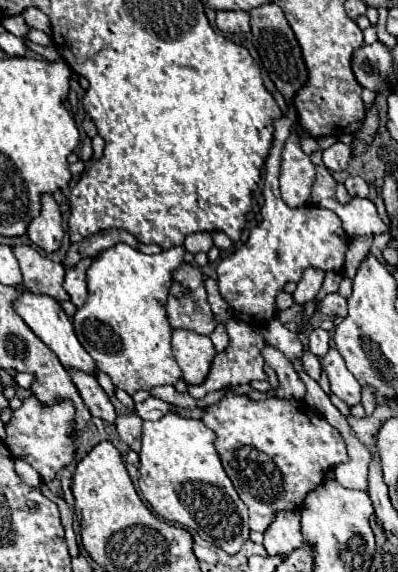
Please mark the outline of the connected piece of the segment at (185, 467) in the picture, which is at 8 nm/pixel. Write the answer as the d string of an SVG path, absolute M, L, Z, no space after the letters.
M173 412L159 418L157 422L143 422L143 448L139 452L139 488L151 508L165 518L167 522L187 526L197 530L205 540L213 546L219 546L227 554L237 554L243 542L249 538L249 516L247 506L241 502L235 486L231 484L229 476L225 474L219 454L215 450L215 432L209 430L199 420L187 420Z

